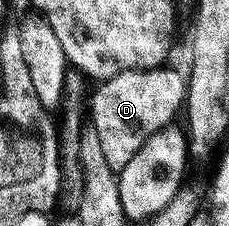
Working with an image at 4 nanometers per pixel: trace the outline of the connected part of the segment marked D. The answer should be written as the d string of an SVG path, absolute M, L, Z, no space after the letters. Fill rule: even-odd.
M159 66L157 68L128 68L125 72L118 72L115 76L107 76L105 80L97 85L98 89L93 89L88 100L88 120L100 134L100 147L104 149L104 158L108 158L108 166L115 170L121 168L144 146L152 134L156 134L161 128L169 128L175 123L174 115L183 111L186 103L187 77L182 76L174 68Z

